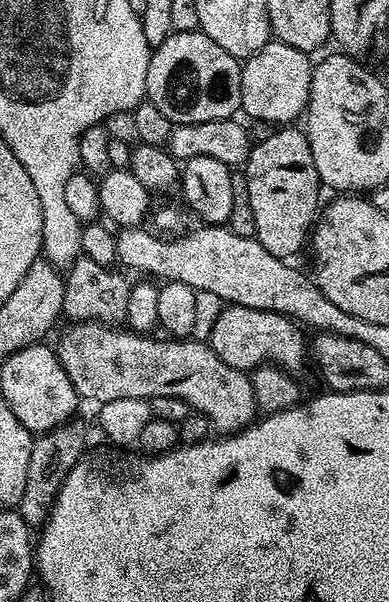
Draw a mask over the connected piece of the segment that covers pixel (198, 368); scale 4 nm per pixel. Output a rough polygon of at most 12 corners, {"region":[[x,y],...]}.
{"region":[[104,322],[56,345],[79,399],[172,396],[230,436],[250,374],[202,340]]}

